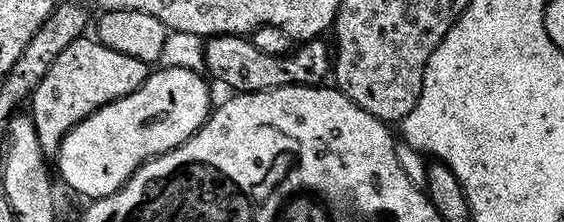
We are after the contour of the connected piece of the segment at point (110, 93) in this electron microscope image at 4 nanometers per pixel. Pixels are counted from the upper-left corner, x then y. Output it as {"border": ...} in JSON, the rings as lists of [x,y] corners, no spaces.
{"border":[[[81,37],[66,45],[66,49],[58,53],[58,61],[46,69],[46,77],[38,81],[30,96],[32,124],[45,156],[55,156],[60,140],[74,125],[90,117],[99,107],[137,91],[149,74],[149,64],[138,61],[138,57],[126,57],[126,53],[106,49],[106,45],[97,43],[95,38]]]}

